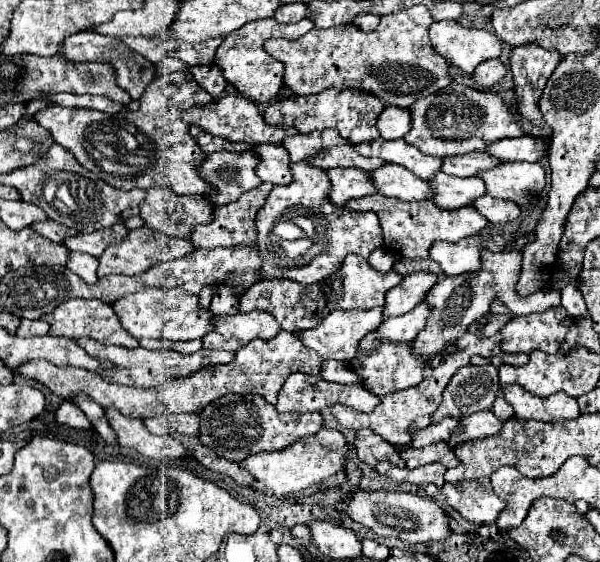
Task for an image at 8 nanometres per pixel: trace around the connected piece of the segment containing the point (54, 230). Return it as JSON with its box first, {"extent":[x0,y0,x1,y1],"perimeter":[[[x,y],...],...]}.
{"extent":[31,220,77,244],"perimeter":[[[49,220],[49,222],[37,222],[37,224],[33,224],[31,228],[33,228],[37,234],[41,234],[41,236],[45,236],[45,238],[49,238],[51,242],[57,242],[57,244],[63,244],[67,236],[71,236],[71,234],[75,236],[75,234],[77,234],[75,230],[63,228],[61,224],[57,224],[57,222],[53,222],[53,220]]]}

